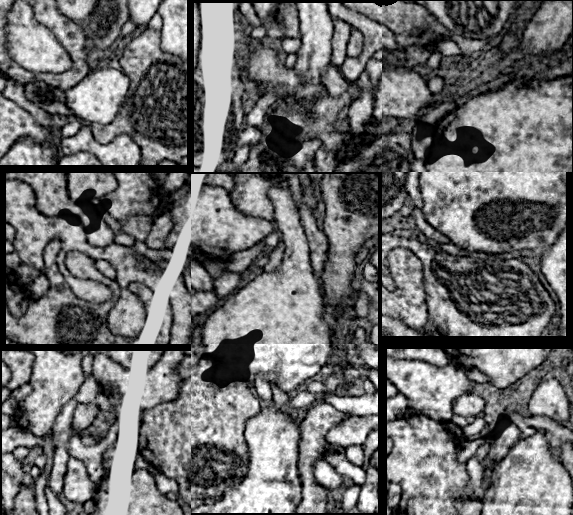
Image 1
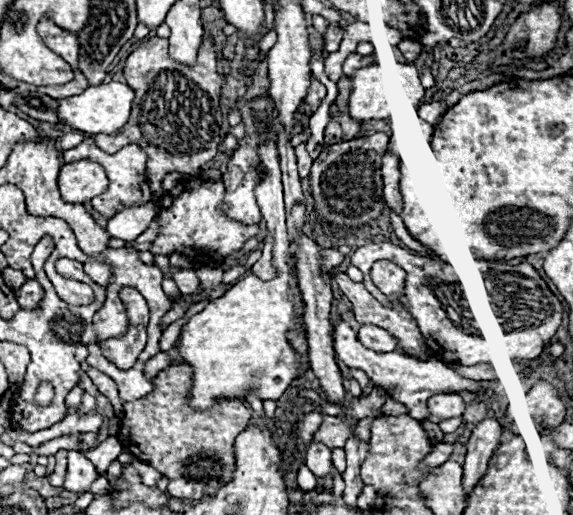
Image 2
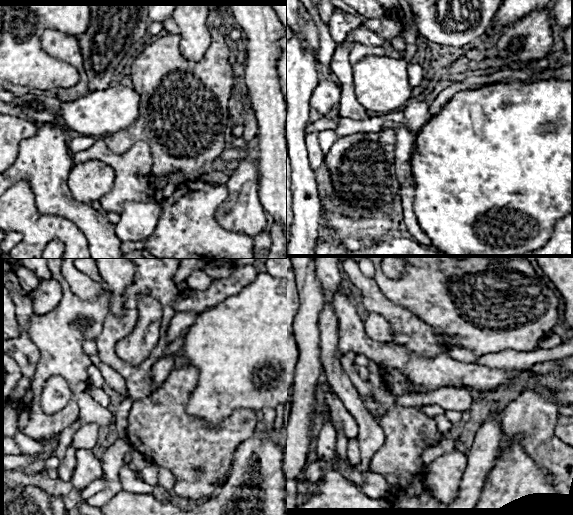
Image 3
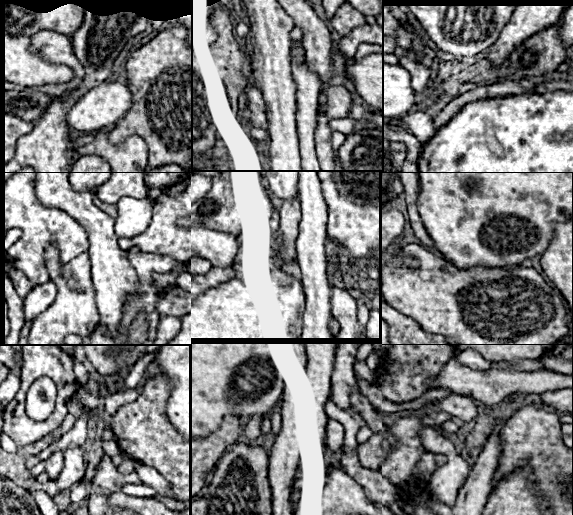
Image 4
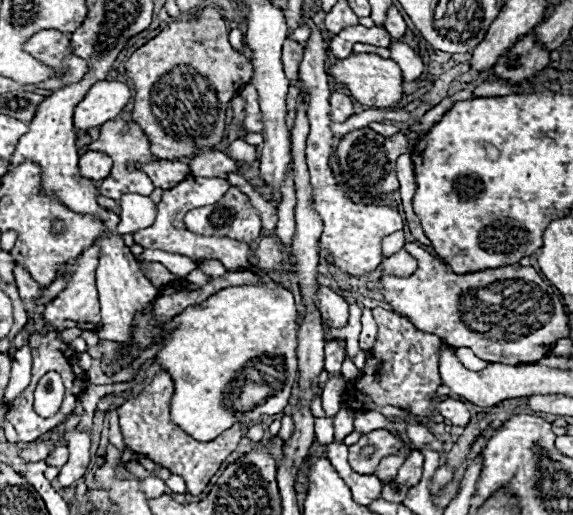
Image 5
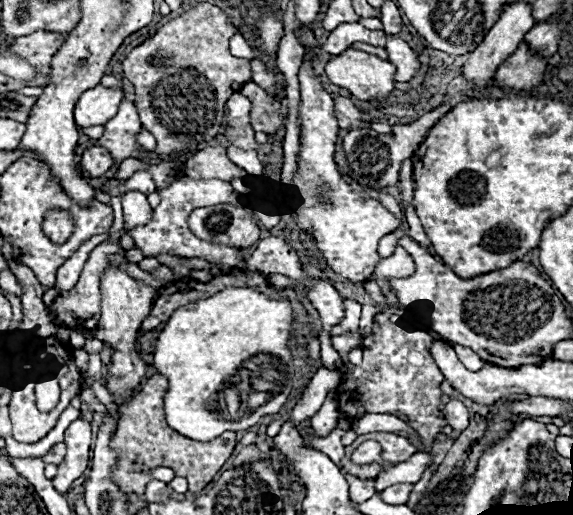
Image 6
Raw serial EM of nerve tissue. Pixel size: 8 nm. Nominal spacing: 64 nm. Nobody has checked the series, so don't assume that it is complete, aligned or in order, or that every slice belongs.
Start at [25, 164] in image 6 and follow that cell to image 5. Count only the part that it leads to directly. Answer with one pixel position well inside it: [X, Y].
[19, 205]

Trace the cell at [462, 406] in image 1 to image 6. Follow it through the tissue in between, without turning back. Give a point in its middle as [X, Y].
[457, 415]

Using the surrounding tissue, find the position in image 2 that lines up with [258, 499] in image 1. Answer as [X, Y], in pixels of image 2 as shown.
[252, 502]

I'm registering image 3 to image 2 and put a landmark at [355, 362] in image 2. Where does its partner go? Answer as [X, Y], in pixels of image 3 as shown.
[363, 353]

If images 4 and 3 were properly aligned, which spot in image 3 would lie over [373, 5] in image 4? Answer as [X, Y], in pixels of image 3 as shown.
[367, 4]

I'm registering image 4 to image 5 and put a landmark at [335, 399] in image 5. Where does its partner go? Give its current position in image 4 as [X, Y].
[345, 396]

